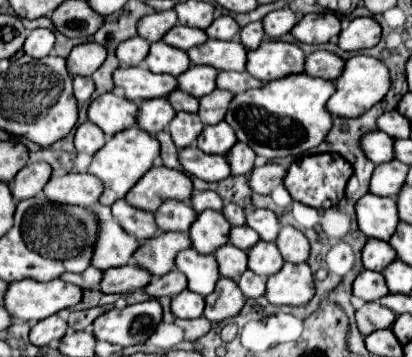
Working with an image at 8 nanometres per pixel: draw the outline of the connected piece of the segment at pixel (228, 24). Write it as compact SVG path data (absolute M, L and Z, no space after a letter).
M218 16L208 28L206 34L216 40L232 40L238 34L240 26L230 16Z

